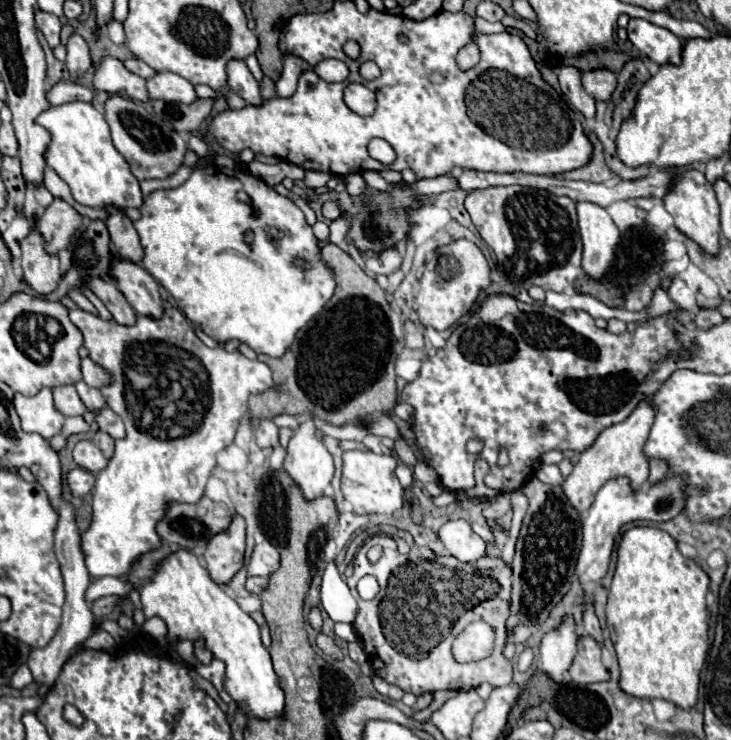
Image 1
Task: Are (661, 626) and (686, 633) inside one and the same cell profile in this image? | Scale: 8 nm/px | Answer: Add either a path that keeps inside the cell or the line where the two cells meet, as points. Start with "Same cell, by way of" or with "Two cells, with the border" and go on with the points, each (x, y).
Same cell, by way of (680, 626)

